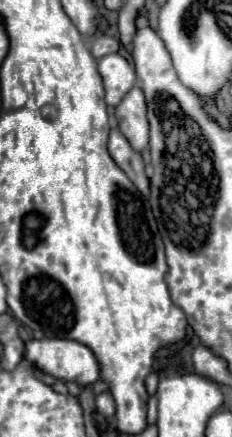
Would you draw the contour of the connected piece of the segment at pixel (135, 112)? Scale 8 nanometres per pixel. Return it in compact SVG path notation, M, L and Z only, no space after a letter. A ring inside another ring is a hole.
M134 86L124 100L116 106L118 128L130 142L136 152L142 152L148 146L148 120L146 120L146 102L138 86Z

